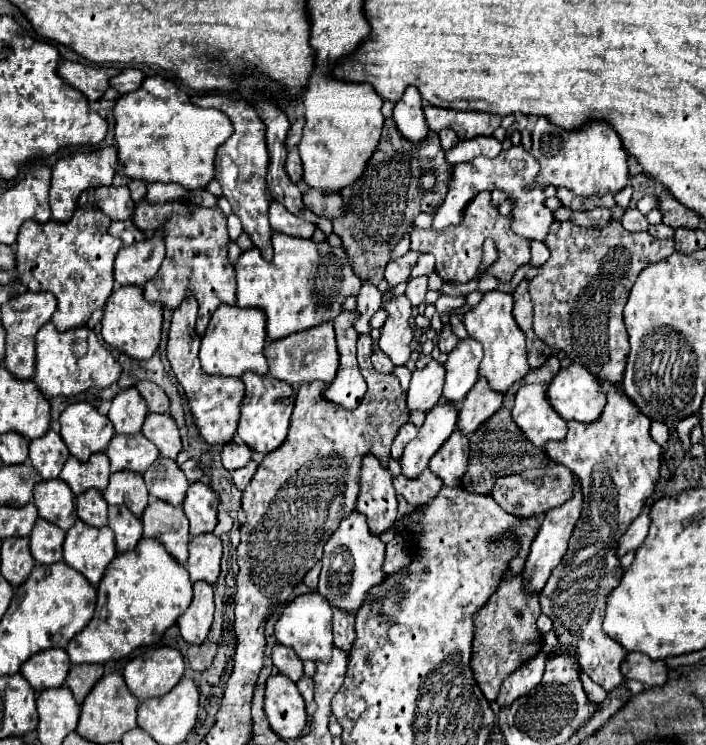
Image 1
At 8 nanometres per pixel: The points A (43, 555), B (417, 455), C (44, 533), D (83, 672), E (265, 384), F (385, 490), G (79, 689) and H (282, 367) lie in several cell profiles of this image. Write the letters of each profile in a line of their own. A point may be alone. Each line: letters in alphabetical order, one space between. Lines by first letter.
A C
B
D G
E
F
H

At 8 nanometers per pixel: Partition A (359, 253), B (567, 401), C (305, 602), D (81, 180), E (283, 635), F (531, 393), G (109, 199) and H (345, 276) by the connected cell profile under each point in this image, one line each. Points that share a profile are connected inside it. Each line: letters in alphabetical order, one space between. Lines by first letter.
A
B
C E
D
F
G
H

